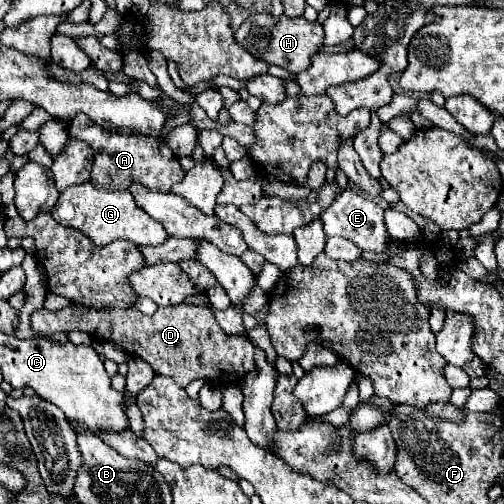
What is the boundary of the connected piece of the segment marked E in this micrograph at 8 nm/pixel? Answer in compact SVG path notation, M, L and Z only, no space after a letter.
M345 190L337 200L331 204L329 210L321 214L321 222L325 226L327 236L343 236L355 242L359 248L367 252L389 252L387 250L387 228L383 222L383 208L369 198L363 198L355 190Z

